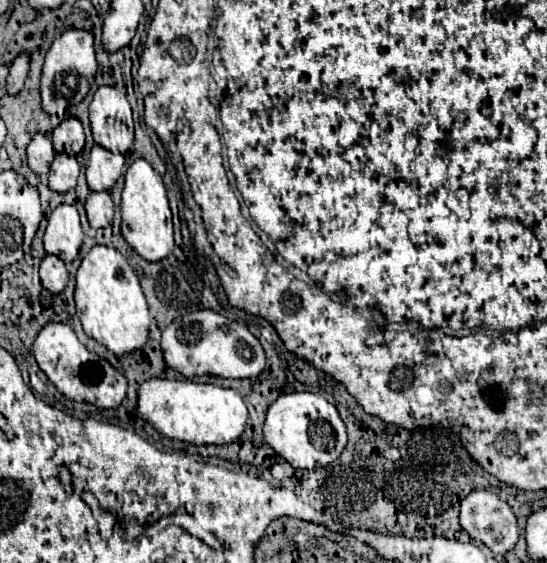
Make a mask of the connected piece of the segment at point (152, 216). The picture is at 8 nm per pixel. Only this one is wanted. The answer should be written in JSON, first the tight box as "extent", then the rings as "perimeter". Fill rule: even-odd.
{"extent":[121,158,175,262],"perimeter":[[[137,158],[125,174],[125,188],[121,200],[121,216],[123,226],[121,232],[129,246],[145,260],[159,262],[175,247],[171,208],[167,200],[167,190],[163,186],[163,178],[153,170],[153,166],[145,158]]]}

